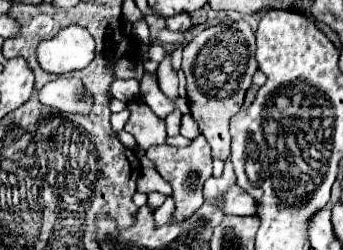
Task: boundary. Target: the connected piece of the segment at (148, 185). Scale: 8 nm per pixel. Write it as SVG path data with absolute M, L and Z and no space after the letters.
M143 169L141 177L137 181L137 191L139 193L163 193L163 195L171 195L171 185L155 171L155 169Z

